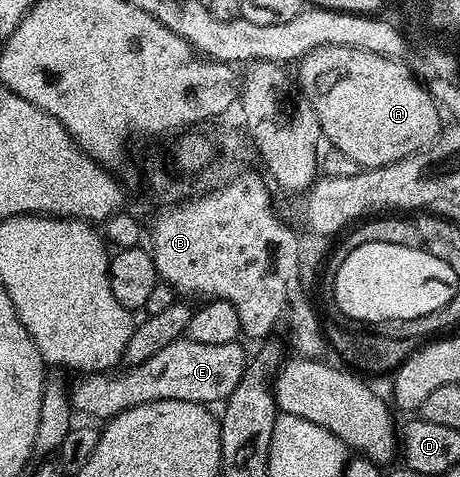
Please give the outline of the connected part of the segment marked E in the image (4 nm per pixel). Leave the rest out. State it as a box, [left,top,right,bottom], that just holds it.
[70,337,246,420]

